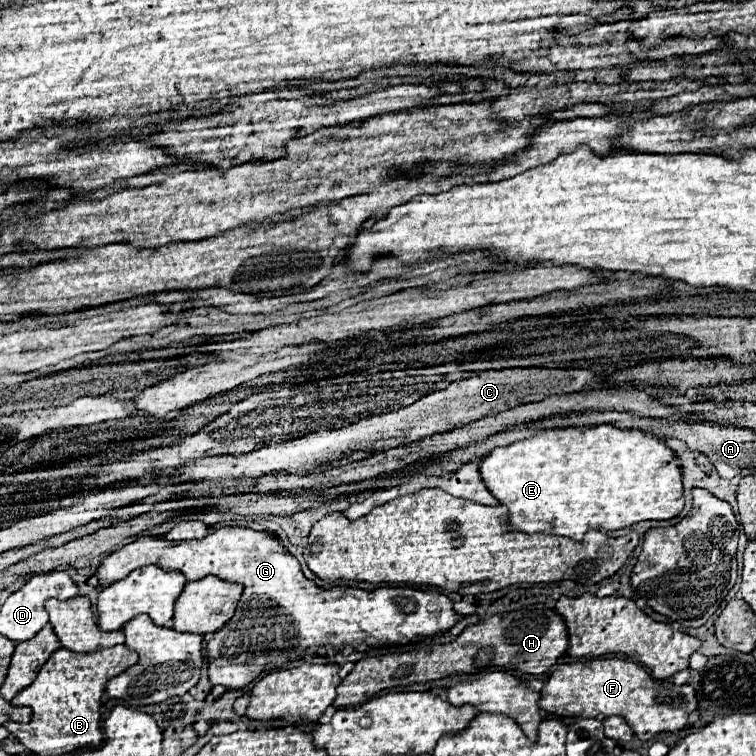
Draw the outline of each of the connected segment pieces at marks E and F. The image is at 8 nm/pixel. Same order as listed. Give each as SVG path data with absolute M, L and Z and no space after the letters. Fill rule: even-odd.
M602 424L602 426L592 426L592 428L556 428L556 430L544 430L538 432L536 436L528 438L528 440L520 440L514 442L510 446L504 448L494 448L492 454L488 454L486 458L482 458L480 462L480 474L482 480L486 482L488 490L492 492L494 498L498 498L500 504L508 506L510 510L510 524L526 534L536 534L536 532L544 532L544 534L556 534L556 536L566 536L572 540L582 540L582 536L588 530L620 530L620 528L630 528L636 522L642 520L670 520L676 518L682 508L684 508L684 494L682 494L682 474L680 468L676 464L676 454L666 446L664 440L656 438L656 436L648 436L640 430L620 430L614 428L610 424Z
M596 658L558 666L544 684L540 708L558 718L576 716L580 710L586 718L620 716L642 742L648 742L660 732L680 732L690 728L688 716L698 710L698 698L690 684L676 686L670 680L654 682L652 676L634 662L622 658Z

